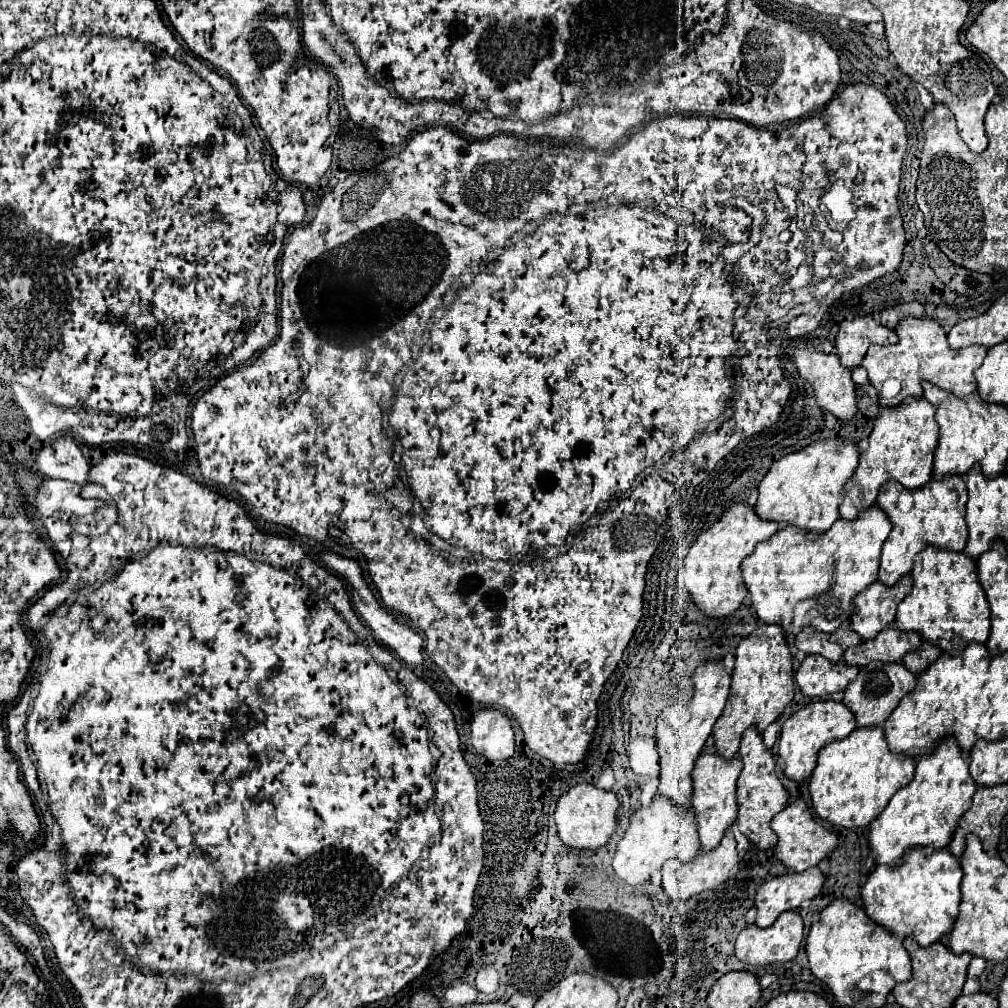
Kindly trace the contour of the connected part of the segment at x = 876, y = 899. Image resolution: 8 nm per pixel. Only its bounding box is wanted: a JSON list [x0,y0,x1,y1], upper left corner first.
[861,848,963,948]

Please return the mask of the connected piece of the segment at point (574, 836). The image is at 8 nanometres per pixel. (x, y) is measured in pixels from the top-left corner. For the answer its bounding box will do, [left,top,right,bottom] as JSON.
[555,784,619,850]

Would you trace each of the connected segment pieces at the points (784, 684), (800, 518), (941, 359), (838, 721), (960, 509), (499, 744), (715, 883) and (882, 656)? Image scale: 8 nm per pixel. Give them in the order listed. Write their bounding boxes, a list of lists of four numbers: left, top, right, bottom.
[[713,626,795,760],[757,440,859,532],[863,320,987,408],[779,700,857,782],[877,476,967,586],[471,710,515,760],[661,830,739,902],[845,624,921,666]]

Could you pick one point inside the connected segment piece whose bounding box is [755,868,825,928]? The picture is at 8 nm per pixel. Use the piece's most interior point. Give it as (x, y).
(783, 893)

